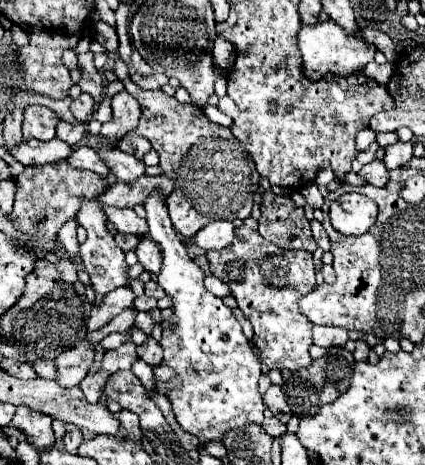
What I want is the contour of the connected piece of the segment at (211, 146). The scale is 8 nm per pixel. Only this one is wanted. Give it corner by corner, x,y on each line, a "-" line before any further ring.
123,59
115,61
115,75
123,79
125,89
141,103
143,115
133,129
133,133
143,135
151,141
153,149
159,153
161,167
167,177
173,179
175,189
167,197
169,215
173,227
185,235
193,237
201,227
219,219
247,219
253,209
253,195
259,191
259,173
247,149
231,135
227,127
211,123
203,109
179,103
175,97
159,91
145,91
135,85
127,75
127,65

